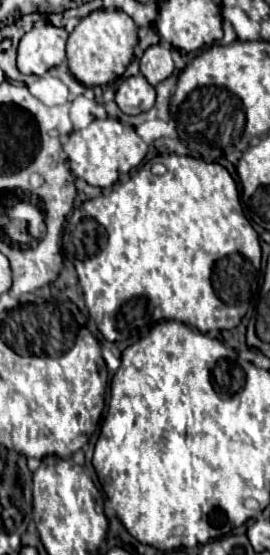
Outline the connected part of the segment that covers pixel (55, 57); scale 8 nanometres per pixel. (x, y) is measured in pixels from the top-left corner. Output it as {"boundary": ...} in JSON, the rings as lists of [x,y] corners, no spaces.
{"boundary":[[[51,23],[33,27],[23,35],[17,49],[17,67],[23,75],[43,75],[65,61],[67,31]]]}

